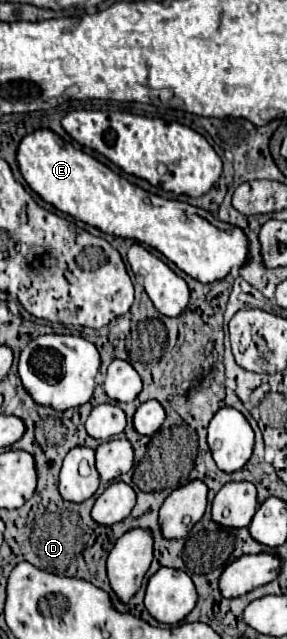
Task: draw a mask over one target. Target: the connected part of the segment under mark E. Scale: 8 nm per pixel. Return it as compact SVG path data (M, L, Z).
M49 129L25 135L19 143L17 161L27 185L55 209L69 213L103 233L151 245L183 273L201 283L219 281L231 271L231 265L241 267L247 261L247 237L239 227L223 223L189 203L143 191L95 157L65 143Z

